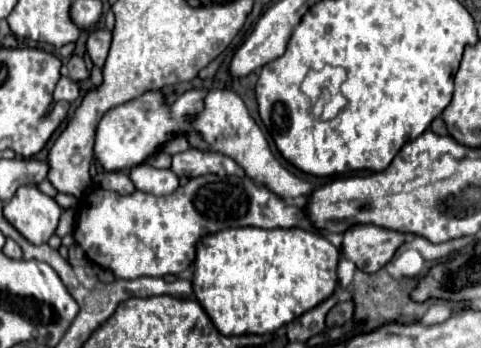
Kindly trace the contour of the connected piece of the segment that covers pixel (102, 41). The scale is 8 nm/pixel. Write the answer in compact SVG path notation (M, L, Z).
M103 28L103 30L93 30L93 32L89 34L87 54L91 56L91 60L93 60L93 64L95 64L97 68L103 68L103 66L105 66L109 48L111 48L111 32L107 32L107 30Z

